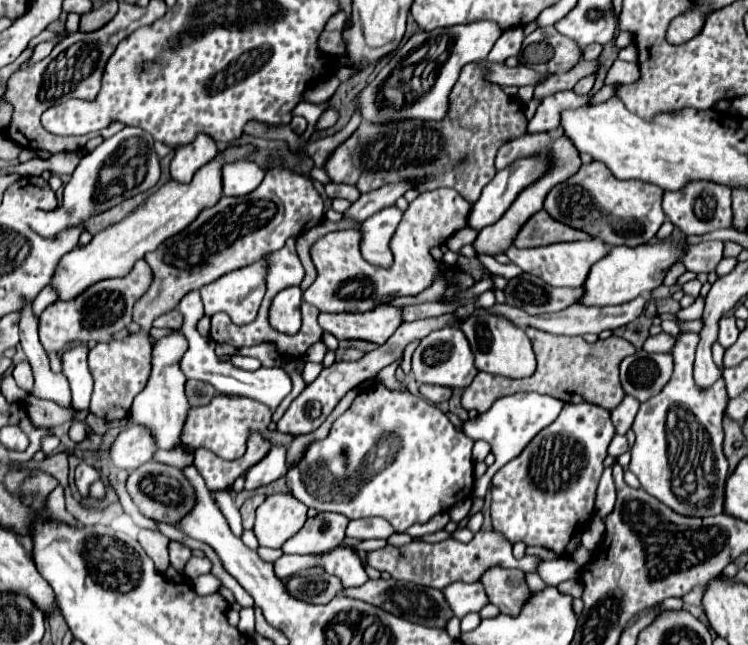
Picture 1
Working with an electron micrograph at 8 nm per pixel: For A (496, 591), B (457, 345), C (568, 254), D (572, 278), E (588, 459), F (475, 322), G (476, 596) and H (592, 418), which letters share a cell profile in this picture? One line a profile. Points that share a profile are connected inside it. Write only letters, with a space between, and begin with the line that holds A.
A
B
C D
E H
F
G

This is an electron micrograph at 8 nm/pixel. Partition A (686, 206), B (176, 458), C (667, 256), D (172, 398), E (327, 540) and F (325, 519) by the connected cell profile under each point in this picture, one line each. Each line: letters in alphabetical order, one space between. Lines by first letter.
A
B
C
D
E F

